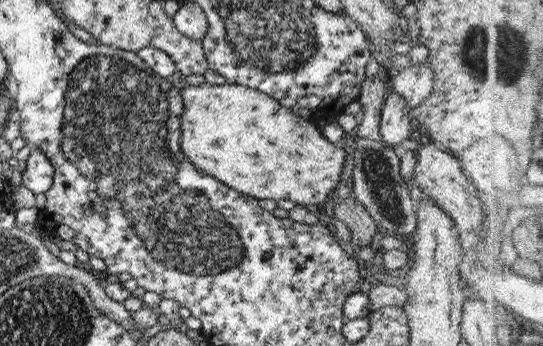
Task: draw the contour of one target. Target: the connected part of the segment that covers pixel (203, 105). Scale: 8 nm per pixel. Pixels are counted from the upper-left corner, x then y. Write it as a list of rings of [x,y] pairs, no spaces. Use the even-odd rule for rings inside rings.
[[[210,78],[205,83],[179,87],[182,98],[180,114],[181,152],[199,168],[201,174],[213,176],[240,194],[254,199],[291,200],[305,207],[327,199],[339,180],[344,150],[341,143],[333,144],[323,138],[314,120],[297,116],[289,108],[262,92]]]

